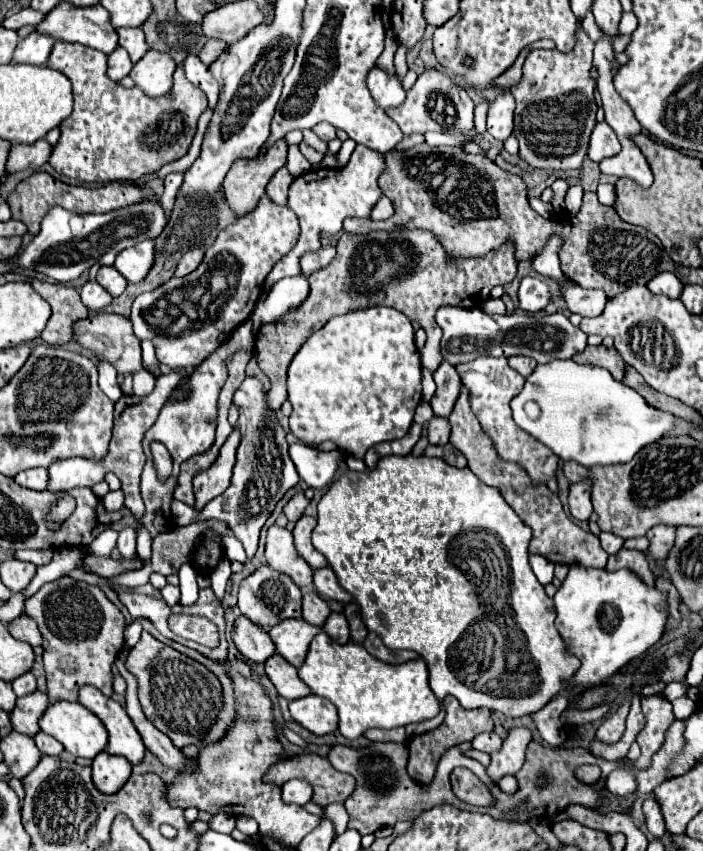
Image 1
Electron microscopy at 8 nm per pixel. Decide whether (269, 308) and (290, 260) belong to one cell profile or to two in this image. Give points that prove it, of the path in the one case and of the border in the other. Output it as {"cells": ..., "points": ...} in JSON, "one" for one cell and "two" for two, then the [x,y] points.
{"cells":"two","points":[[272,285],[276,284],[279,280],[288,278],[289,276],[302,275]]}

